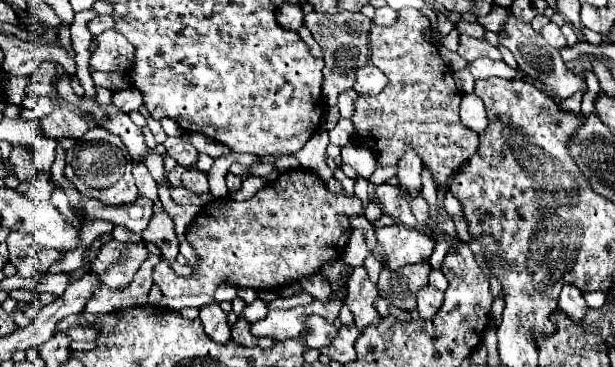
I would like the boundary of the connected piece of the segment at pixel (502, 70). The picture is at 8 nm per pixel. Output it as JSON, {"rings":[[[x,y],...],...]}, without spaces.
{"rings":[[[476,59],[474,63],[468,65],[474,79],[484,79],[484,77],[504,77],[504,79],[514,79],[516,69],[508,67],[504,61],[492,61],[492,59]]]}

